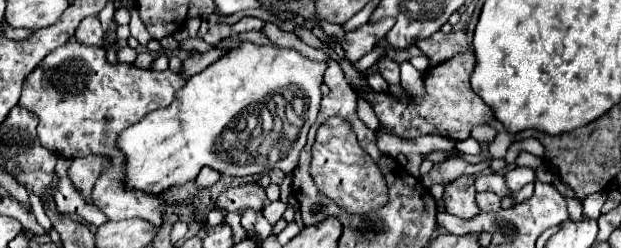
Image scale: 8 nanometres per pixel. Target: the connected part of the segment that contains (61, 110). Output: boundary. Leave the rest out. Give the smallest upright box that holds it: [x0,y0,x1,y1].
[19,39,185,225]

